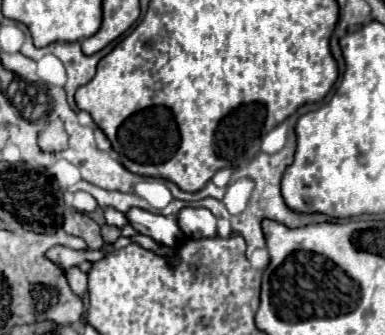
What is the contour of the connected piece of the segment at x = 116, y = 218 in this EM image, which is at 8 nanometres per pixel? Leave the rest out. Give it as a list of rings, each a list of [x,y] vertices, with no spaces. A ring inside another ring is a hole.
[[[105,208],[105,220],[107,220],[107,224],[117,226],[119,230],[121,230],[123,226],[127,226],[127,216],[125,216],[123,212],[113,210],[113,208]]]

